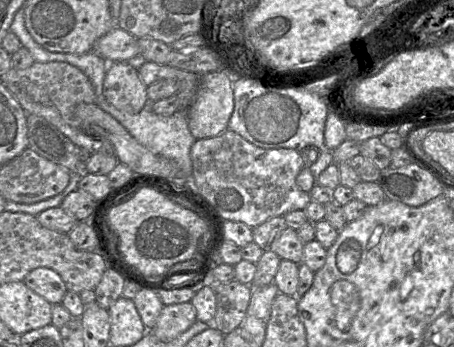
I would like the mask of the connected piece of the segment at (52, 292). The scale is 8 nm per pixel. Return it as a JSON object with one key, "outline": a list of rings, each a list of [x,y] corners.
{"outline":[[[38,267],[30,271],[23,279],[24,284],[46,301],[61,304],[67,288],[58,273],[46,267]]]}

